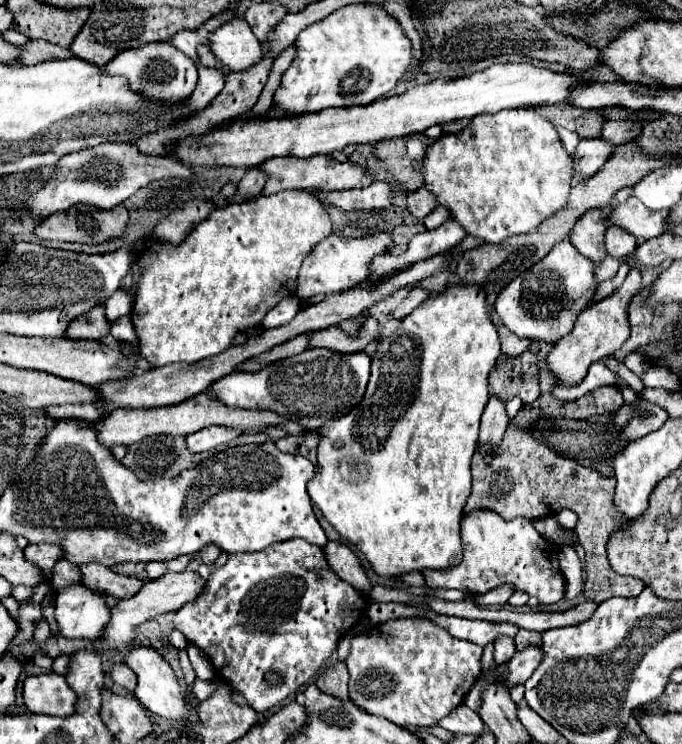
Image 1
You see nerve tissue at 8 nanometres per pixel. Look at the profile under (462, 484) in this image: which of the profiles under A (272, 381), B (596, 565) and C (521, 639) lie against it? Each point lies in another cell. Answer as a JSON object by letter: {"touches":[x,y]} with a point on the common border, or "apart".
{"A":{"touches":[357,403]},"B":{"touches":[471,478]},"C":"apart"}

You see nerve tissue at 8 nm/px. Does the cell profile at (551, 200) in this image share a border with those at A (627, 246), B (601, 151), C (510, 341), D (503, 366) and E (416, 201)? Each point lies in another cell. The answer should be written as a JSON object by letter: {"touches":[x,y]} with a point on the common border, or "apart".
{"A":"apart","B":{"touches":[573,166]},"C":"apart","D":"apart","E":{"touches":[432,195]}}

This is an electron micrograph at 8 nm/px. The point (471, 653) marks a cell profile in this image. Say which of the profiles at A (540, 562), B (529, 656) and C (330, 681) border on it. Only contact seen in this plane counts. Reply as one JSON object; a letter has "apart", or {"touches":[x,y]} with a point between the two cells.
{"A":"apart","B":"apart","C":{"touches":[347,681]}}

